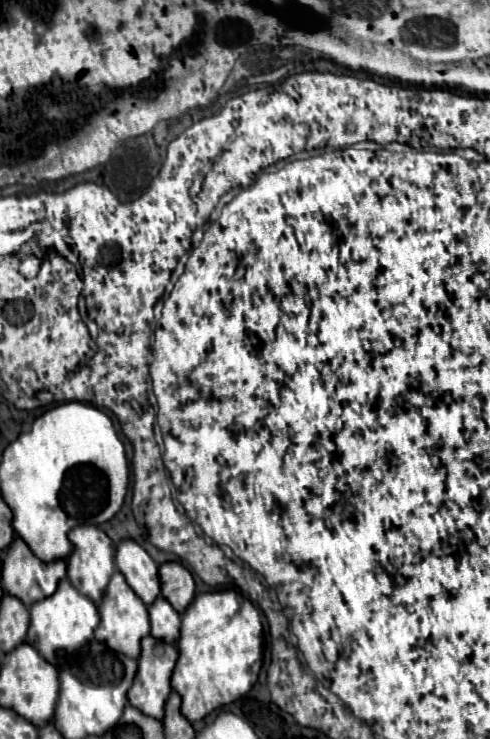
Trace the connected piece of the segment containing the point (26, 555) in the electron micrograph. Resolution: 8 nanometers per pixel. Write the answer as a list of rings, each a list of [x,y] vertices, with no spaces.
[[[15,538],[13,546],[9,546],[9,550],[5,552],[3,568],[1,568],[3,586],[5,586],[5,590],[9,590],[11,596],[25,602],[25,606],[31,606],[31,604],[35,604],[35,602],[39,602],[43,598],[53,596],[55,590],[57,590],[57,584],[65,576],[67,576],[67,562],[65,560],[57,560],[57,562],[39,560],[21,538]]]

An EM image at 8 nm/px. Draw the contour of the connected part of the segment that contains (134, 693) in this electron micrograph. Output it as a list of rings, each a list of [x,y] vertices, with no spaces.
[[[147,636],[143,638],[141,642],[141,656],[139,656],[139,670],[137,670],[137,678],[129,690],[129,704],[135,706],[137,710],[141,710],[143,714],[151,716],[151,718],[157,718],[161,720],[163,714],[165,714],[165,702],[171,694],[171,674],[173,674],[173,668],[177,664],[177,648],[173,644],[167,644],[167,642],[161,642],[153,636]]]

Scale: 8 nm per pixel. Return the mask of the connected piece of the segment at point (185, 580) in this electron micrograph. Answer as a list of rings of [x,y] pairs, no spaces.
[[[167,562],[159,568],[159,580],[161,580],[163,598],[179,614],[183,614],[187,606],[195,600],[195,580],[191,572],[177,562]]]

